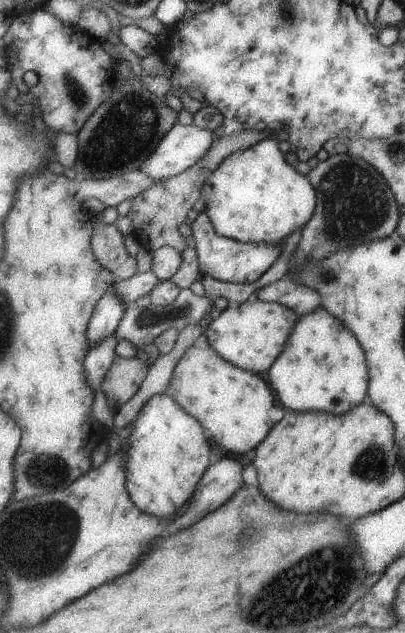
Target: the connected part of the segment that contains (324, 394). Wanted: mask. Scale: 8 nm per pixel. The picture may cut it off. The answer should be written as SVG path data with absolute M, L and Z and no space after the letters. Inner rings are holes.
M322 308L312 313L308 312L304 316L298 315L295 328L290 330L290 336L282 352L264 376L272 391L276 392L278 402L293 412L322 411L332 416L340 416L362 404L368 390L368 368L362 346L354 339L352 332L342 325L342 322L338 322Z

